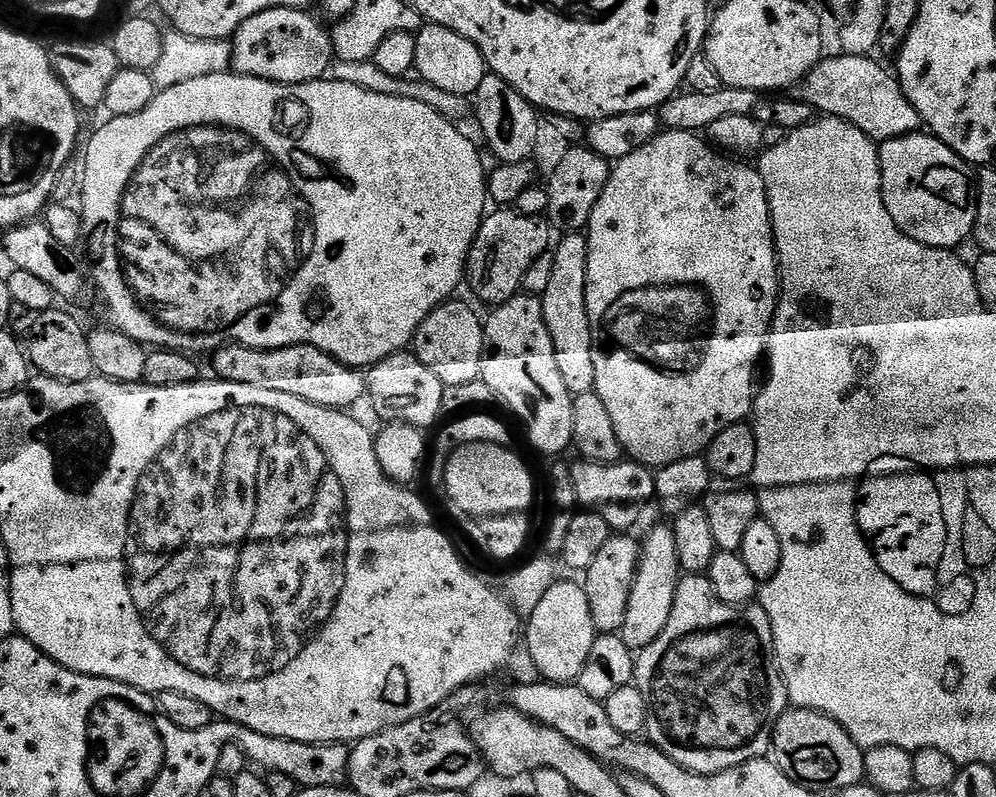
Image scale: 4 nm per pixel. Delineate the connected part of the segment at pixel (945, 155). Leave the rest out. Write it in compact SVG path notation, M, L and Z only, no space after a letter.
M913 134L911 136L903 136L902 138L894 138L893 140L883 141L879 145L880 153L880 193L886 202L886 210L890 214L890 218L894 218L894 222L907 234L910 238L914 238L914 242L922 242L931 248L947 248L949 250L959 249L959 244L964 239L972 236L972 231L976 225L976 197L977 189L974 187L974 176L970 171L969 165L954 150L950 150L950 146L946 146L936 136L931 134Z

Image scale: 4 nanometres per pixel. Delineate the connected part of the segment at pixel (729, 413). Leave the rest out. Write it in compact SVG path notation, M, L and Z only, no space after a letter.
M664 130L646 146L622 158L609 171L606 186L590 214L586 235L586 310L594 350L594 391L610 413L621 449L629 461L652 470L665 468L670 462L678 462L682 458L707 453L722 430L743 424L752 415L752 379L756 376L756 359L765 355L768 333L776 316L776 299L780 297L780 265L776 262L776 239L772 233L772 215L764 180L753 165L751 168L748 162L721 154L703 135Z

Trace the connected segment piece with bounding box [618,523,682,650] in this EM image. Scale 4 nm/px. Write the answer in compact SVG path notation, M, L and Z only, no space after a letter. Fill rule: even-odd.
M665 523L650 529L648 537L640 544L640 564L636 568L634 586L630 590L630 602L626 606L626 622L622 622L618 633L628 648L639 650L650 646L650 642L654 642L654 638L658 638L658 634L662 634L662 630L666 630L666 622L670 619L670 606L674 606L674 594L681 575L678 550L674 547L674 534L671 527Z

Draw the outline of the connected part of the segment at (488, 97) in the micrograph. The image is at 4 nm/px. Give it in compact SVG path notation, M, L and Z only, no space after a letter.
M485 74L482 86L478 86L474 97L476 116L480 119L480 132L488 143L488 148L502 164L513 164L533 159L534 142L537 141L537 129L540 116L532 103L510 86L503 78L495 74Z

